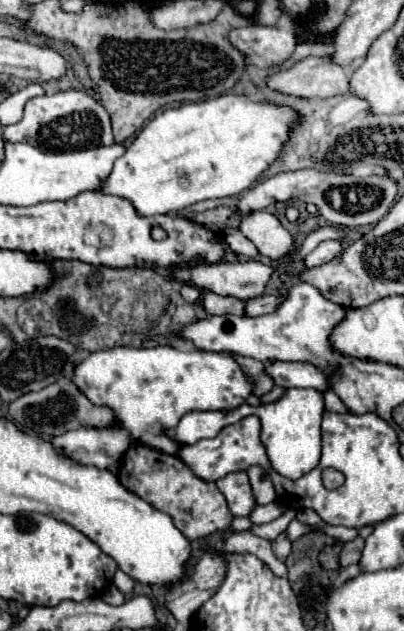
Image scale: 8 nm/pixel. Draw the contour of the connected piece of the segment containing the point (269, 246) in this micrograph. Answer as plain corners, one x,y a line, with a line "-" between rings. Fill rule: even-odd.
262,210
250,212
242,218
240,230
242,234
246,234
246,238
250,238
256,244
258,252
264,258
280,262
296,250
294,236
278,222
274,214

